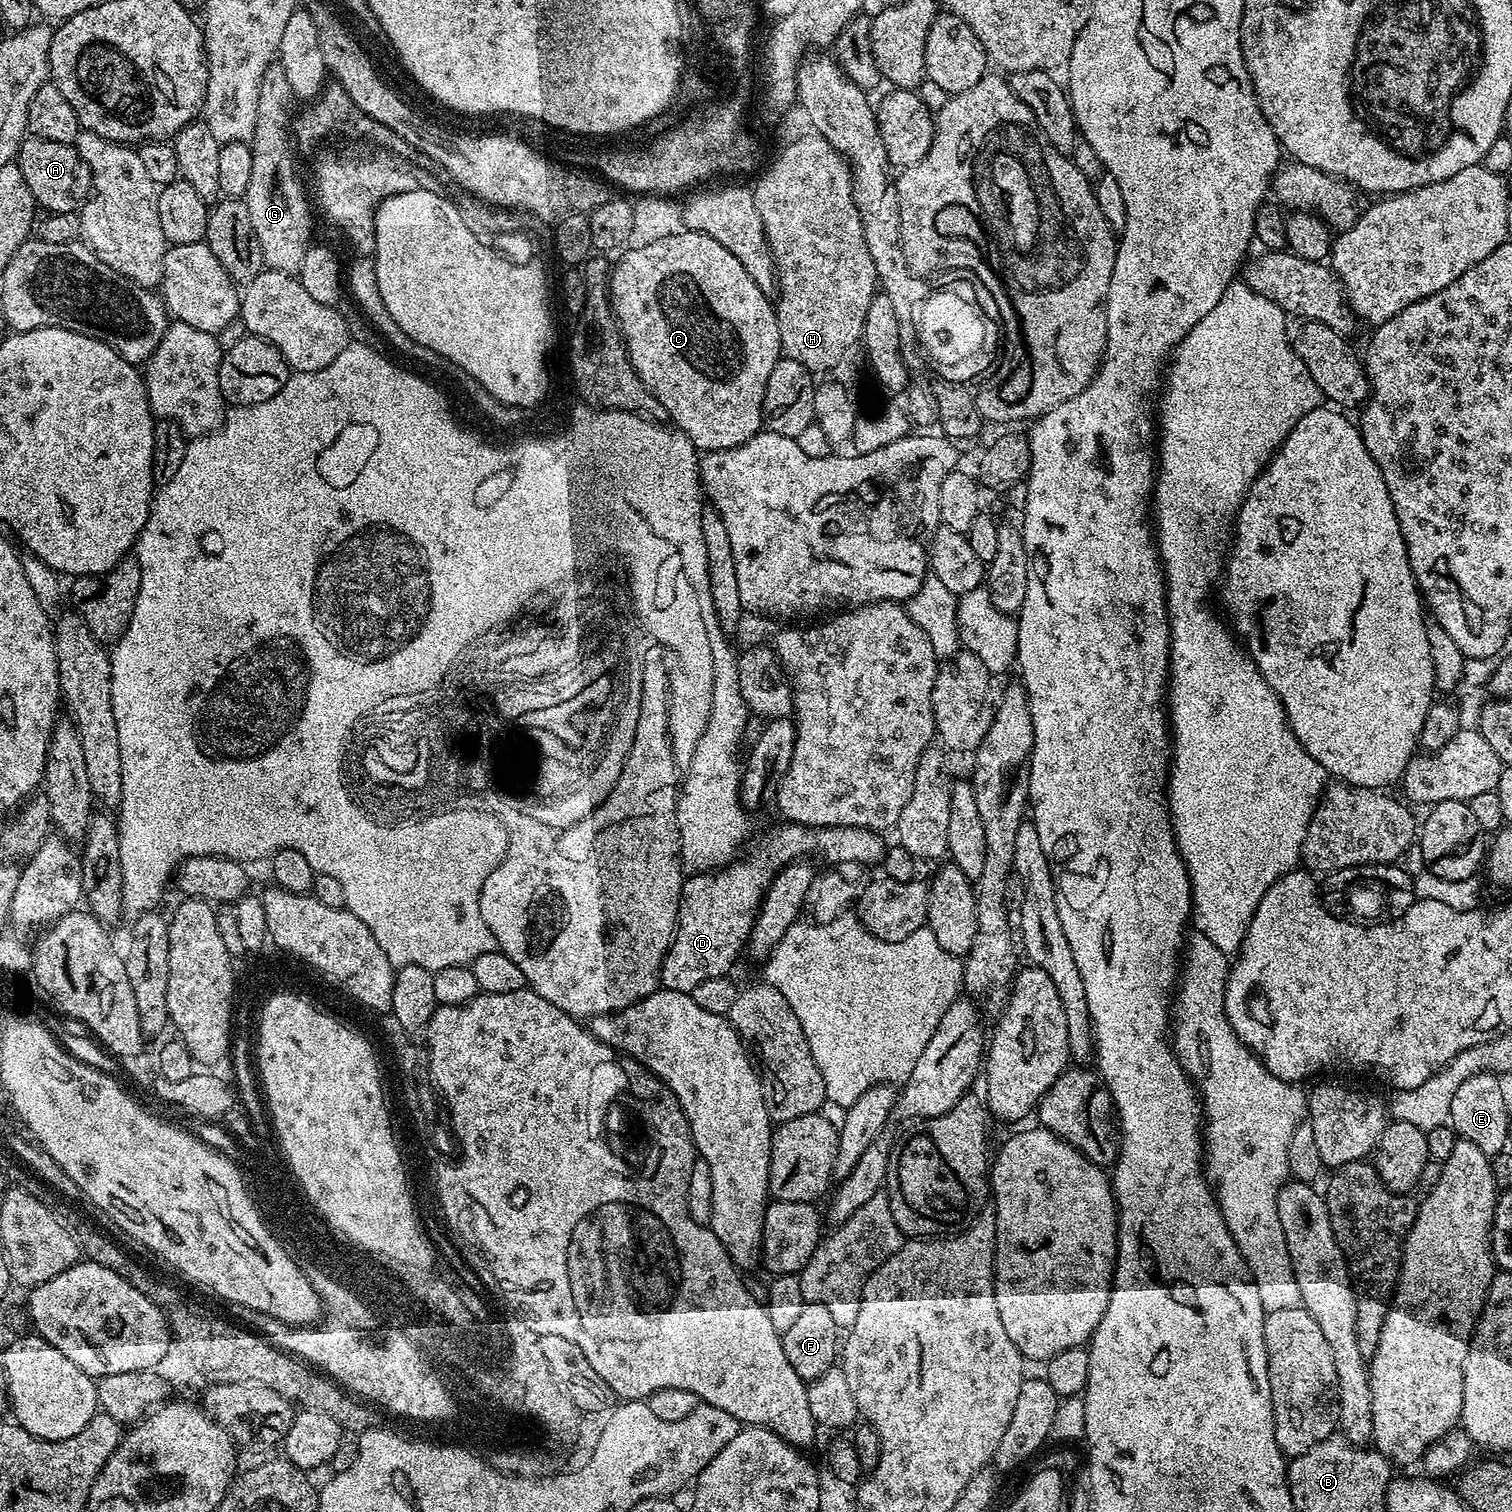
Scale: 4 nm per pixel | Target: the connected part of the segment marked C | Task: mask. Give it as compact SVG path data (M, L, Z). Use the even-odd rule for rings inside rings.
M683 230L672 237L652 241L646 246L629 247L624 254L625 256L617 264L611 265L608 294L612 312L616 316L616 324L620 328L620 335L624 338L628 357L638 378L646 386L646 390L650 390L650 394L654 394L656 401L668 412L668 420L683 432L686 438L690 438L690 442L701 453L737 448L742 446L742 442L757 436L764 428L766 382L770 382L770 370L774 370L774 366L782 359L780 339L778 338L778 318L769 293L758 287L754 278L750 278L750 274L746 274L742 262L738 262L738 258L734 258L734 254L730 254L730 250L726 250L718 242L714 242L714 238L701 232Z

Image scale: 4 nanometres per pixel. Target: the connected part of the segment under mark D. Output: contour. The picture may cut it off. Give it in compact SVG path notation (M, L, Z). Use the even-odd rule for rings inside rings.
M781 823L781 828L772 828L764 836L764 845L756 844L748 852L745 860L733 859L719 870L709 870L692 874L685 879L680 892L680 905L677 907L676 928L672 936L672 944L661 963L659 983L664 988L675 992L692 993L694 986L706 982L706 978L727 976L733 970L740 952L745 951L752 927L756 925L756 913L768 891L768 884L784 865L801 858L811 857L811 852L820 851L828 859L829 865L834 864L866 864L883 861L886 843L879 831L871 828L804 828L801 824Z

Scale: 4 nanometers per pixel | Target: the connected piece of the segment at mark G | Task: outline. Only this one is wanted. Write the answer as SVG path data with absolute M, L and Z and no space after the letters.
M273 61L270 63L264 76L260 80L260 88L258 92L258 108L256 108L256 126L254 128L254 136L249 148L251 150L251 162L253 163L253 169L250 170L250 181L247 186L247 190L244 195L244 201L247 209L250 213L250 222L254 228L255 236L258 238L259 245L262 246L262 254L265 267L276 269L279 272L291 272L293 274L299 273L302 266L302 258L306 258L306 250L313 243L314 237L312 237L312 212L308 209L308 196L304 193L304 188L300 185L300 176L296 173L296 156L292 153L292 144L294 148L294 132L288 129L288 108L286 105L291 105L292 91L290 90L290 84L286 79L286 72L282 69L279 61Z

